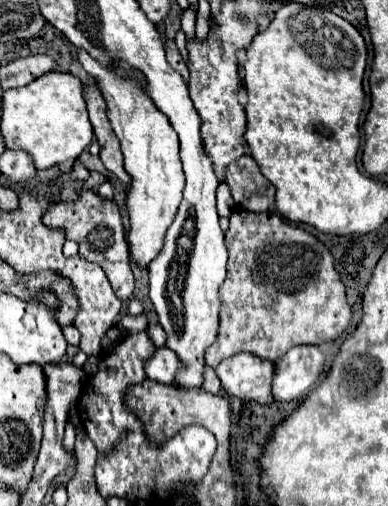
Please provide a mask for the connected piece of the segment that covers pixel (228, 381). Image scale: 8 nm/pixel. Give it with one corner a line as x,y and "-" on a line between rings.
238,352
216,366
216,374
222,382
224,394
238,396
246,402
256,400
260,404
272,404
270,392
274,380
274,362
262,360
250,352

